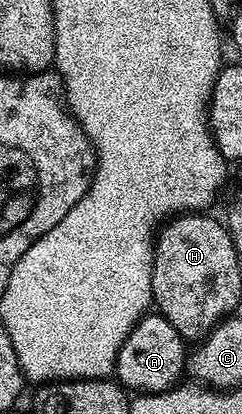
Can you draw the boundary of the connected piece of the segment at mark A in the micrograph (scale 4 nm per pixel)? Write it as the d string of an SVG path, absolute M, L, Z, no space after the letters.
M147 313L131 329L127 341L117 354L115 375L130 392L156 393L167 391L187 371L187 343L182 339L175 325L160 313Z

